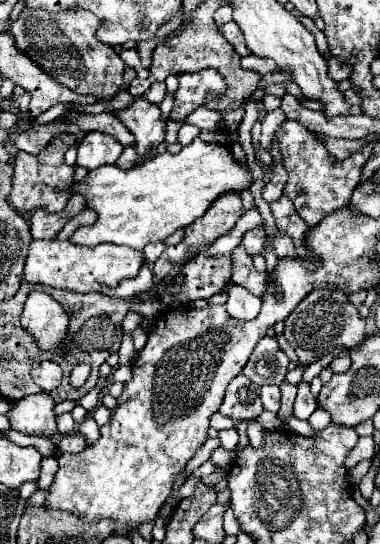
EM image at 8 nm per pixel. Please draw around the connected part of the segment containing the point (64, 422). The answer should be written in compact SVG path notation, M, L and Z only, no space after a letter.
M70 412L56 416L56 422L58 422L58 432L60 434L72 434L74 432L74 420L72 420Z

